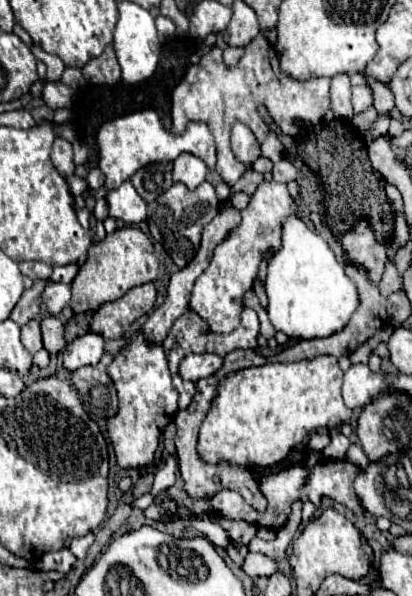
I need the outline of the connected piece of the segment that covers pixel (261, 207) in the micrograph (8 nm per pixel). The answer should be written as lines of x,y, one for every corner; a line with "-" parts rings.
260,183
250,197
248,207
240,213
240,223
226,239
214,249
214,257
208,269
196,279
190,297
190,309
194,309
210,327
212,333
230,333
240,325
244,309
244,293
252,289
258,277
258,267
264,257
272,257
280,249
282,223
290,217
292,197
284,183

